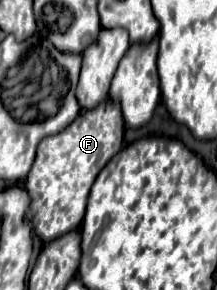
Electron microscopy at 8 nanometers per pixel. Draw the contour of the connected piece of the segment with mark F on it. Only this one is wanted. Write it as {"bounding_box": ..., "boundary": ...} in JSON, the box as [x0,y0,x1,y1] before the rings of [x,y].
{"bounding_box":[25,99,125,243],"boundary":[[[105,99],[91,111],[81,109],[71,125],[39,143],[33,167],[25,179],[25,189],[31,195],[29,217],[33,229],[45,243],[67,231],[79,229],[95,175],[123,147],[125,123],[119,107],[117,101]]]}

